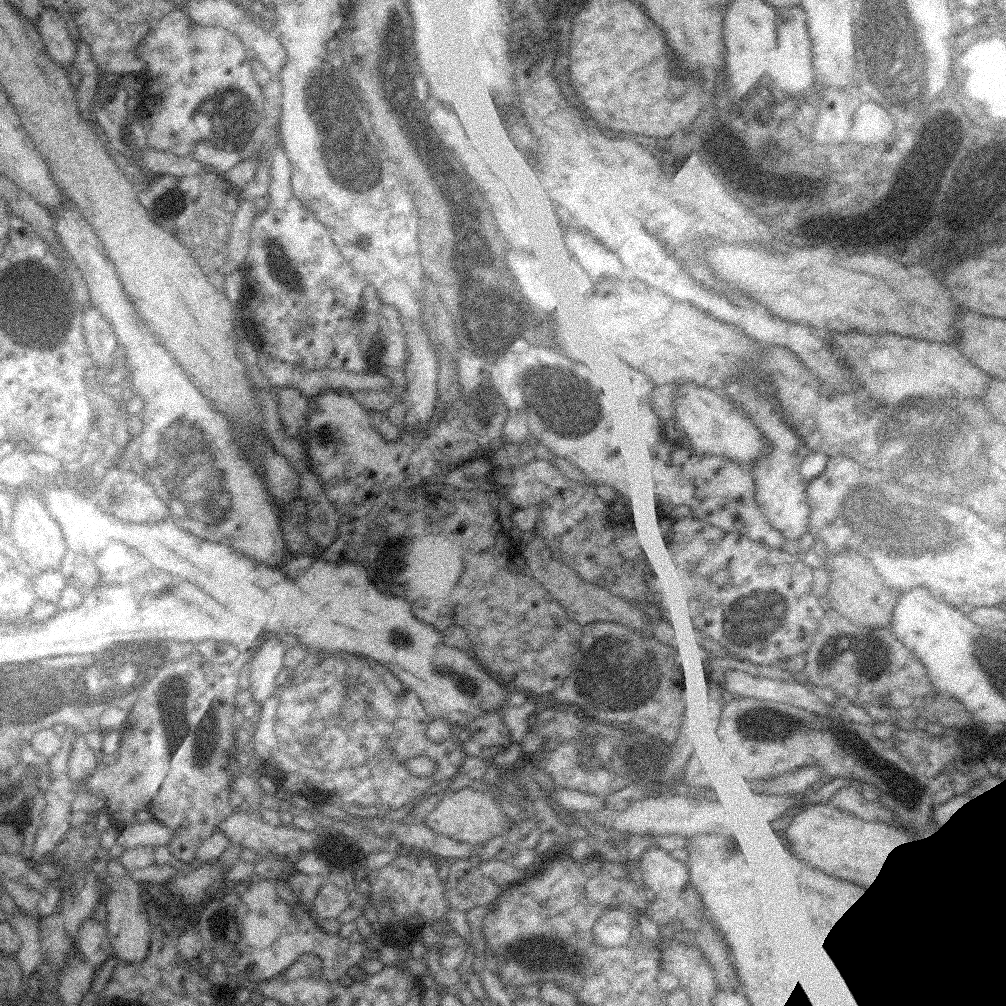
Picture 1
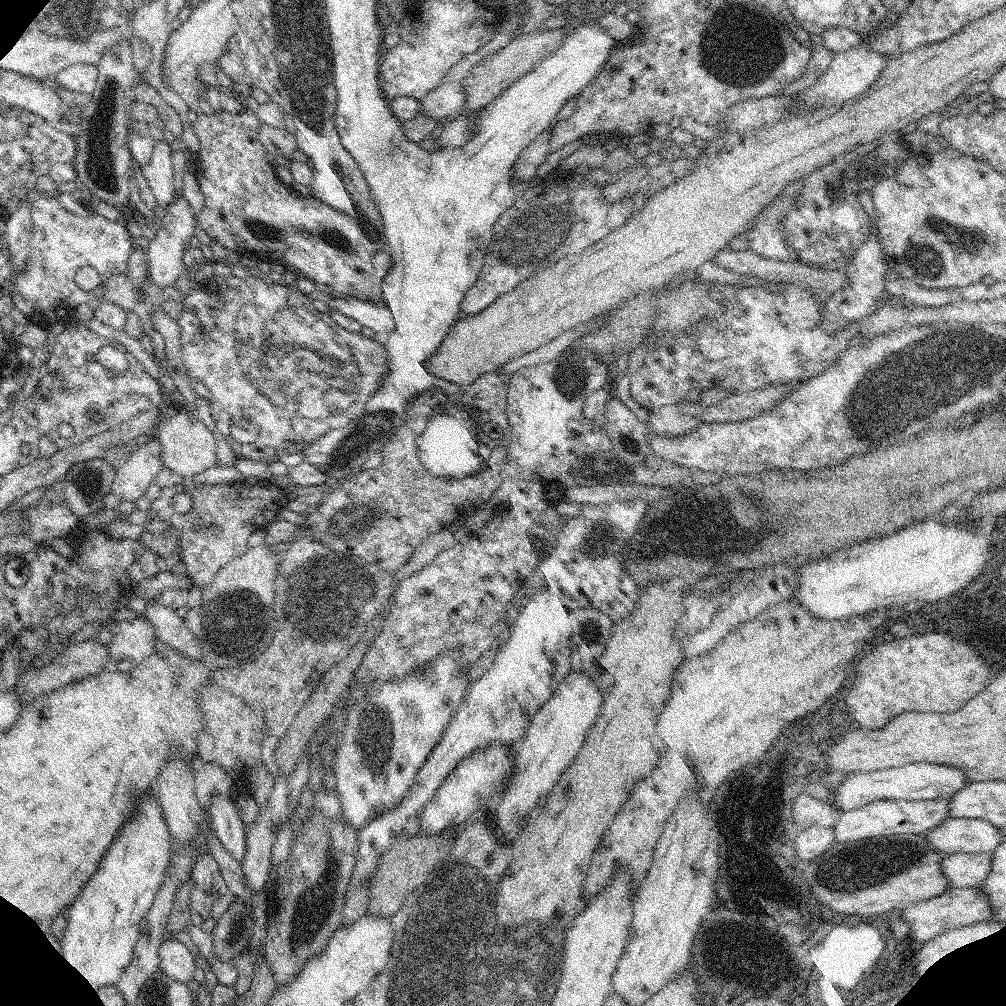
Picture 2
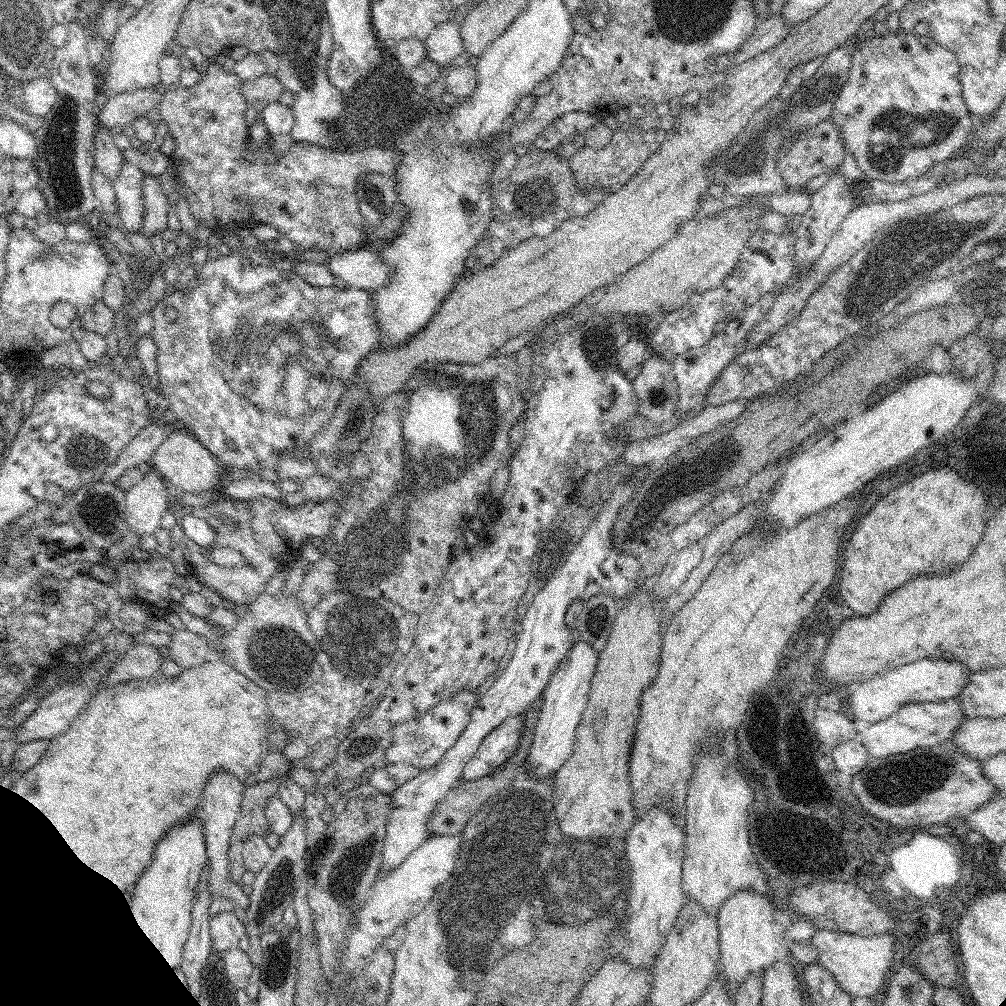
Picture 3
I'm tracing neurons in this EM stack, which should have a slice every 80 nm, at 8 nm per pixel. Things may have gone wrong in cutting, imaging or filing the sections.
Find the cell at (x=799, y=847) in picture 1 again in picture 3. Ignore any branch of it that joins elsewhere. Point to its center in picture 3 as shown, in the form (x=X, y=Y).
(x=158, y=927)

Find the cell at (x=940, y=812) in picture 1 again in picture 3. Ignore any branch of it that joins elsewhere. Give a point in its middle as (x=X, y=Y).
(x=227, y=930)

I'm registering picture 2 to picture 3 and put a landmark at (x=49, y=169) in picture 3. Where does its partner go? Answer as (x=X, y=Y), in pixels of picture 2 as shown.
(x=86, y=144)

